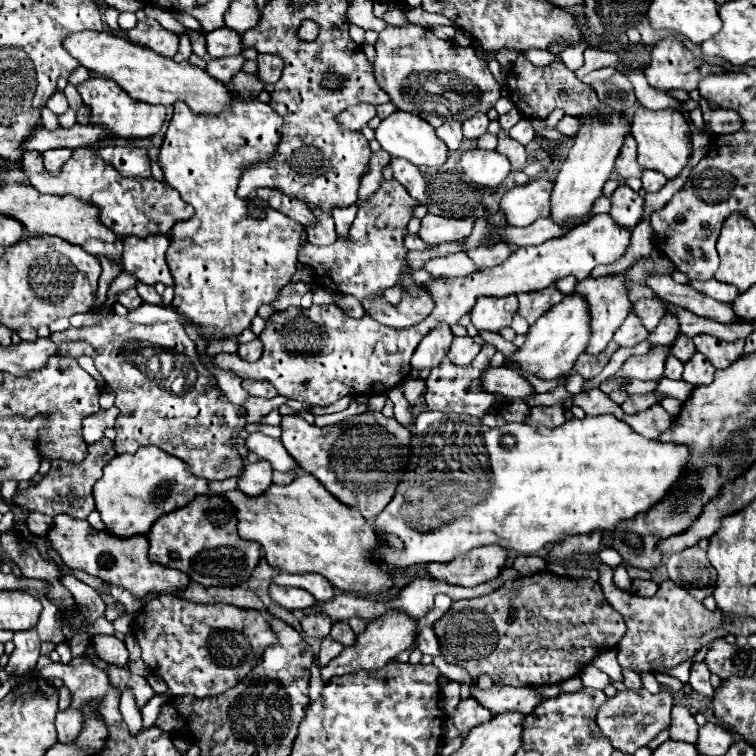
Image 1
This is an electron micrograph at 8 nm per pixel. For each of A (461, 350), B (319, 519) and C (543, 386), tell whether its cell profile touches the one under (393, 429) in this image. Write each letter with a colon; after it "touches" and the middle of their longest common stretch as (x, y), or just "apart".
A: apart
B: touches (335, 497)
C: apart

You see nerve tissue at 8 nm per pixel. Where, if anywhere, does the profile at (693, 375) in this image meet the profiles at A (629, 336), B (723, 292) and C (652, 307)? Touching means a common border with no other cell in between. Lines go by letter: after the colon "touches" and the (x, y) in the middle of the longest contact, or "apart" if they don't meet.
A: apart
B: apart
C: apart

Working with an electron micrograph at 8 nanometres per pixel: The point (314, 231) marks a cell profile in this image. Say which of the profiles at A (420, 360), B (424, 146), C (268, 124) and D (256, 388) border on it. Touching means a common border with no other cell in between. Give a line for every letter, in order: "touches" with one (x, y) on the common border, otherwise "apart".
A: apart
B: apart
C: touches (306, 234)
D: apart

